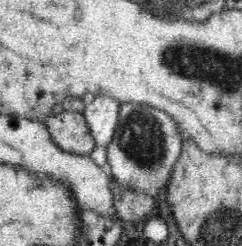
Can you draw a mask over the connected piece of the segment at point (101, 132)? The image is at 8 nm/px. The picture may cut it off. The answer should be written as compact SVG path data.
M108 95L87 98L83 111L84 119L94 137L96 146L107 146L119 124L120 102Z

